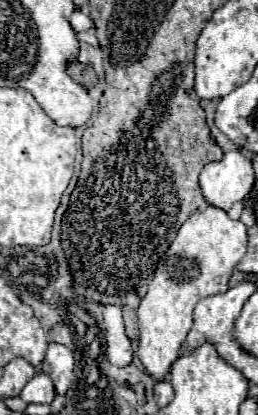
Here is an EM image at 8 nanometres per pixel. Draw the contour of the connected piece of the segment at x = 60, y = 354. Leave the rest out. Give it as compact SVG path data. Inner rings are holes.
M50 344L46 358L42 362L42 372L46 372L50 378L54 378L56 394L66 394L66 390L72 386L74 380L74 356L72 352L62 344Z

